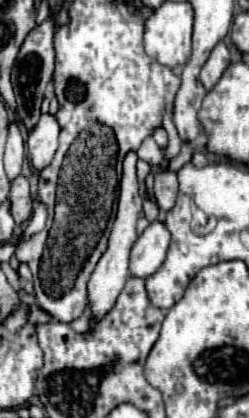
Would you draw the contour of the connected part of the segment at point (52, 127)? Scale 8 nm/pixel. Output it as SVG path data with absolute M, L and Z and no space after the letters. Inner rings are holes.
M43 114L37 122L37 128L29 132L27 148L31 156L31 164L35 170L43 170L53 160L53 154L57 150L57 136L59 136L59 124L55 116Z

